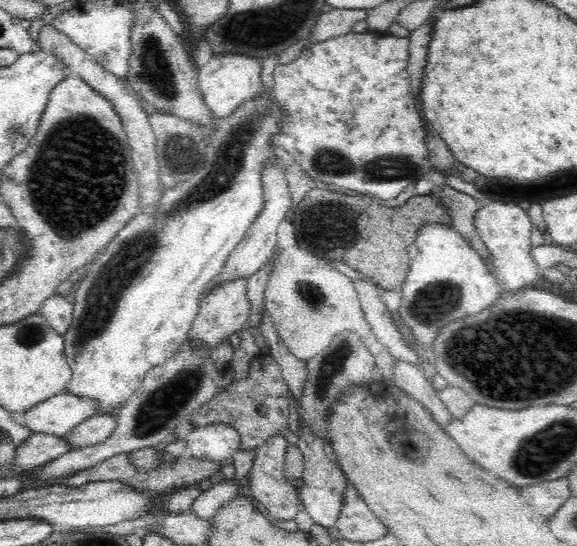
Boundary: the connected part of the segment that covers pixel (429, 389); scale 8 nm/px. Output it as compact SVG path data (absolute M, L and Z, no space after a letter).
M395 358L392 382L395 387L399 387L408 396L423 404L423 407L430 414L433 414L438 426L445 428L454 420L451 412L439 399L438 390L429 383L424 375L424 370L418 366Z

